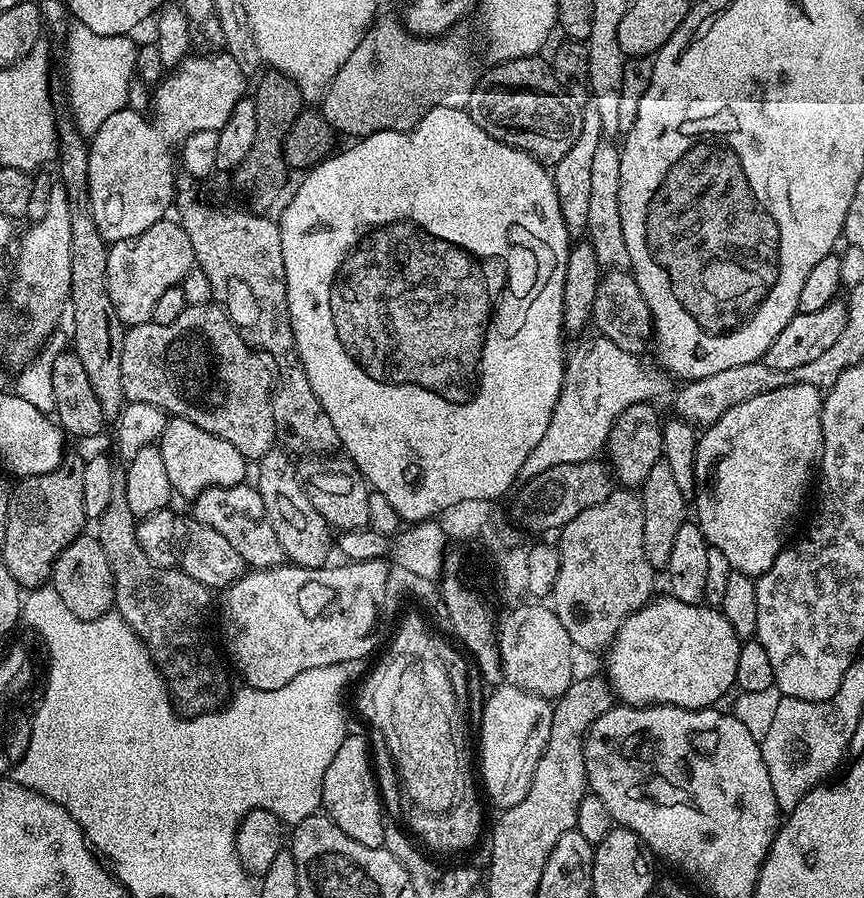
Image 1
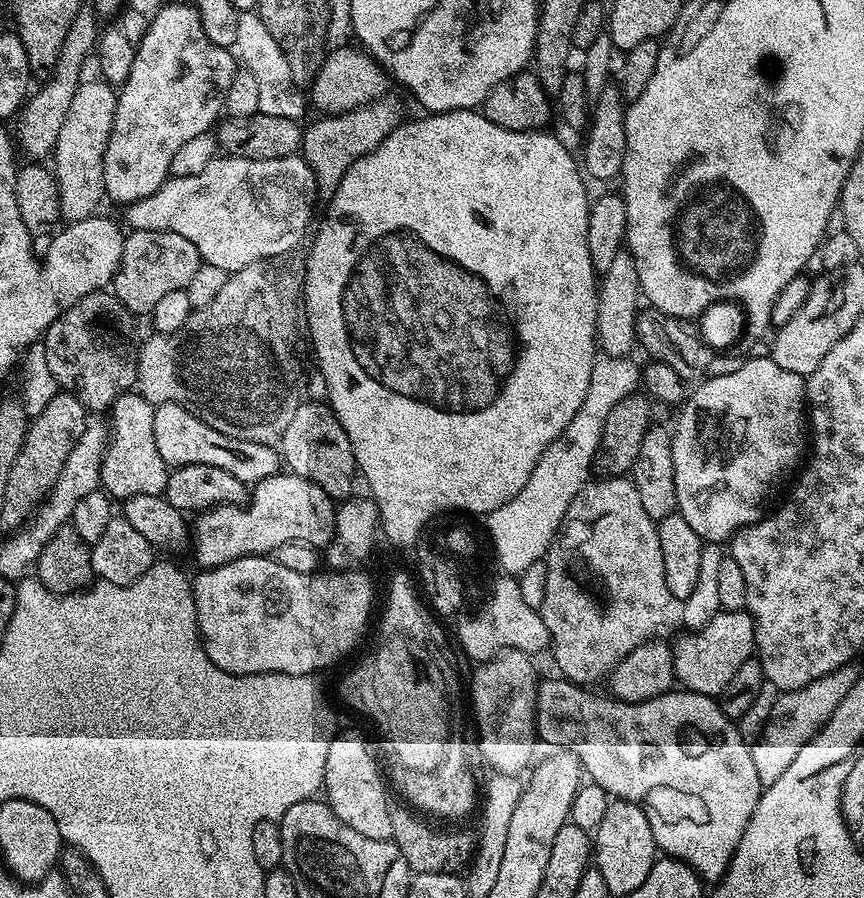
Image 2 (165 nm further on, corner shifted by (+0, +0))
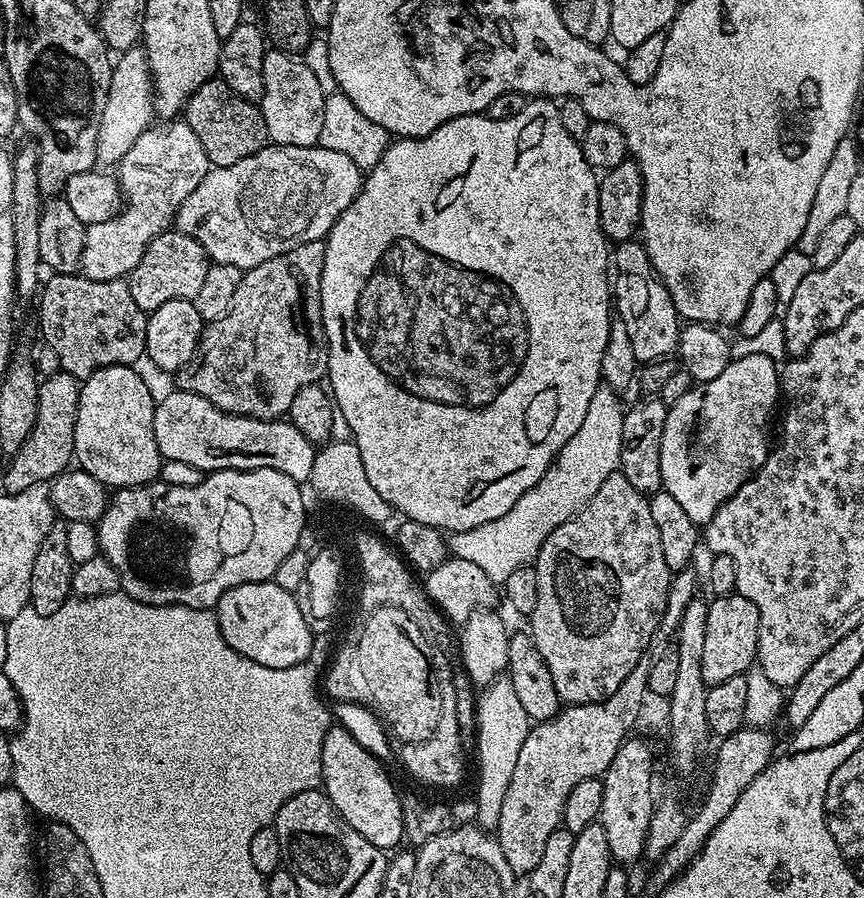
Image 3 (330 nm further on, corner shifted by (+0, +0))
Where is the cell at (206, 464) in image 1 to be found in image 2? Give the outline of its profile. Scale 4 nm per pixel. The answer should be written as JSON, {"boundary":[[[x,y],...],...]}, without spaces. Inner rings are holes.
{"boundary":[[[157,404],[154,407],[154,443],[158,446],[158,454],[168,465],[201,464],[202,466],[218,466],[222,470],[230,470],[238,482],[246,486],[255,486],[266,478],[277,475],[281,471],[280,453],[271,444],[246,442],[242,438],[230,438],[226,434],[218,434],[206,422],[202,422],[190,410],[177,404]]]}

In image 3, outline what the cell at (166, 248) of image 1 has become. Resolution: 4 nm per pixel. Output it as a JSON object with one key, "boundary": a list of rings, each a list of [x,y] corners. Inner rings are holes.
{"boundary":[[[179,230],[163,232],[150,242],[150,246],[146,246],[146,254],[142,254],[138,266],[134,266],[134,270],[128,273],[126,279],[130,294],[145,314],[158,310],[162,302],[195,301],[202,281],[206,279],[209,263],[206,250],[202,250],[202,246],[194,238]]]}

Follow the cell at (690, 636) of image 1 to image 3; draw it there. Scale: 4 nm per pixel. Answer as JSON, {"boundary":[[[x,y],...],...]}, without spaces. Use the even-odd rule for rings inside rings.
{"boundary":[[[738,594],[717,596],[708,605],[706,614],[706,643],[702,649],[702,678],[711,686],[726,682],[726,678],[742,676],[757,663],[758,626],[760,615],[758,606],[750,598]]]}

